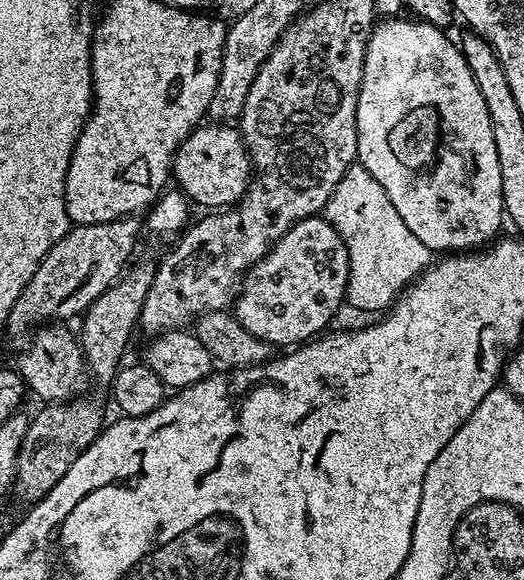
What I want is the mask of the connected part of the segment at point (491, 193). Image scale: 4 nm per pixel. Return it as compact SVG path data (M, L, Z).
M385 18L374 23L357 99L357 160L387 190L391 206L423 246L437 254L456 254L488 245L500 233L505 207L487 102L475 86L460 47L445 35L442 29L416 18Z

